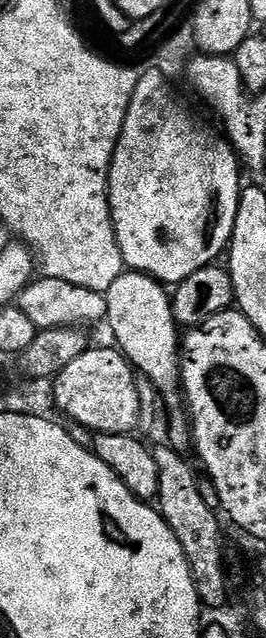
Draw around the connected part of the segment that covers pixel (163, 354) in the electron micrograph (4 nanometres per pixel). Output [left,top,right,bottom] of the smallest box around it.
[105,272,192,452]

